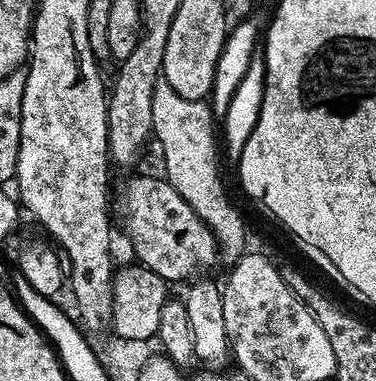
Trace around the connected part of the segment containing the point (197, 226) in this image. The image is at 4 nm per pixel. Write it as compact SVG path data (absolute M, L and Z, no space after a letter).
M130 176L122 188L122 209L116 216L122 219L122 228L130 239L130 248L139 265L164 278L167 282L197 277L205 268L219 263L218 243L212 230L180 198L170 181L158 176Z

